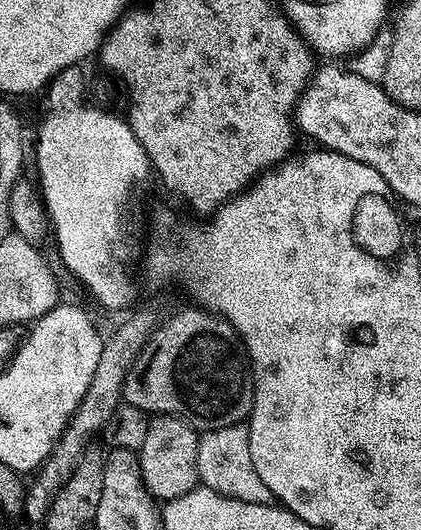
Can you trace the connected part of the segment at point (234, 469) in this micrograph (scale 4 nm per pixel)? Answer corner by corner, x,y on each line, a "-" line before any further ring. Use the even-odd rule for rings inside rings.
242,424
204,432
198,440
196,467
200,484
220,495
235,497
251,504
265,504
274,500
271,489
267,488
254,469
249,430

